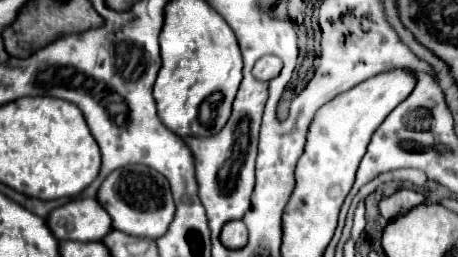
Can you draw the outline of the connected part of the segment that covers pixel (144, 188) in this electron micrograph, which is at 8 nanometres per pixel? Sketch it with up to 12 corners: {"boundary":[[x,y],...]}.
{"boundary":[[111,172],[97,200],[113,228],[157,240],[175,218],[167,178]]}

